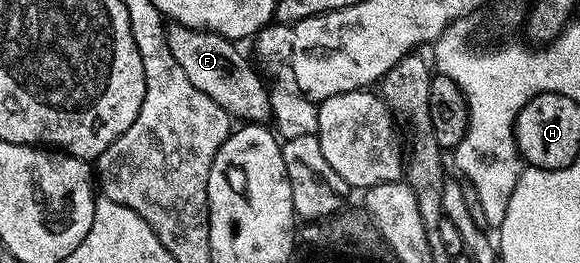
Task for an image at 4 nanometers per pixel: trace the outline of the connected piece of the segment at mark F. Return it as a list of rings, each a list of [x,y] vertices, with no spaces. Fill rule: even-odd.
[[[179,23],[167,26],[166,40],[168,49],[172,49],[172,57],[176,57],[176,65],[184,69],[188,81],[192,81],[200,93],[208,93],[208,97],[212,97],[212,101],[216,101],[216,105],[220,105],[235,120],[265,124],[271,118],[271,94],[266,91],[257,73],[250,68],[249,61],[238,52],[239,44],[235,40]]]

